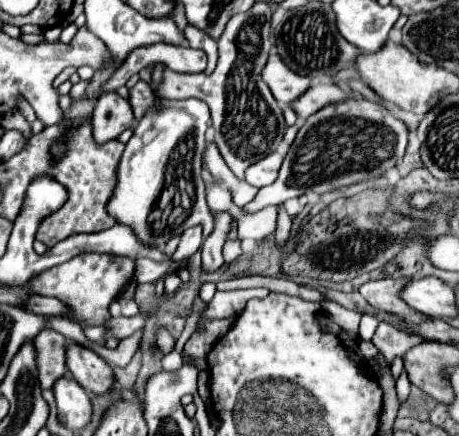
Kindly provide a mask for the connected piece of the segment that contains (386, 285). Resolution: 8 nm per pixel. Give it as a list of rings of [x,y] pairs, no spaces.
[[[379,279],[379,281],[369,281],[369,283],[365,283],[365,285],[359,287],[359,293],[361,293],[361,295],[365,297],[365,301],[367,301],[371,307],[375,307],[377,311],[399,313],[399,315],[403,315],[405,319],[419,321],[419,313],[417,313],[415,309],[411,309],[409,305],[405,305],[405,303],[401,301],[401,297],[397,297],[399,291],[401,291],[401,283],[407,283],[407,279],[405,279],[405,281],[399,281],[399,279]]]

